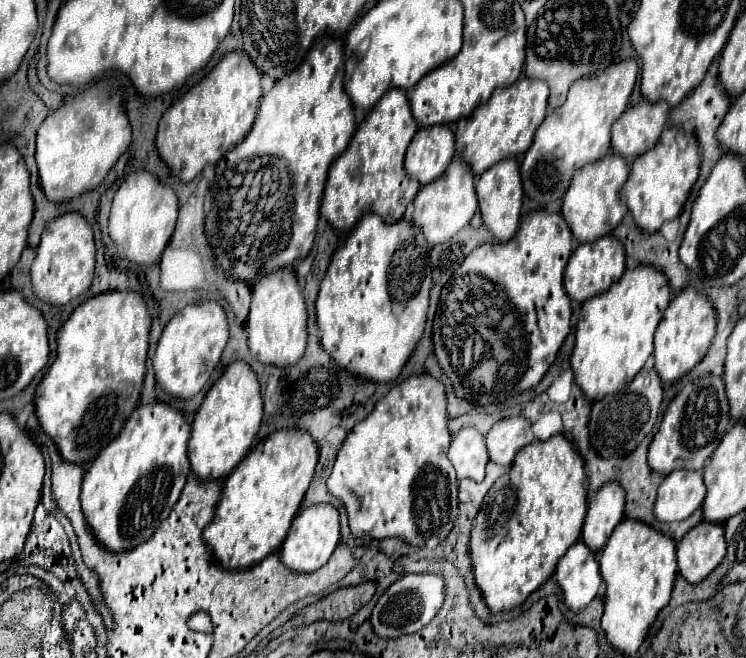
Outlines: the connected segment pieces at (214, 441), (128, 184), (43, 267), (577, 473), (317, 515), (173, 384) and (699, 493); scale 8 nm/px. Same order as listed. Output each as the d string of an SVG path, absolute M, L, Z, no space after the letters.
M237 360L225 368L221 378L207 392L191 423L189 464L201 480L221 480L247 456L263 418L263 400L257 374L247 362Z
M151 172L129 174L115 194L109 216L109 234L119 250L119 256L133 264L145 264L145 266L159 262L175 230L177 208L179 204L175 192L163 186Z
M77 212L63 214L47 224L41 234L41 244L37 246L37 256L31 266L33 292L47 304L61 306L83 294L93 282L95 270L95 242L91 224Z
M563 434L519 450L511 470L483 498L471 528L469 556L475 584L491 614L521 606L553 574L559 556L581 538L585 512L583 458Z
M315 504L297 514L285 542L281 544L279 556L291 572L311 574L329 560L337 544L339 544L339 512L331 504Z
M201 302L177 312L165 326L157 344L157 352L153 356L157 384L175 398L191 400L203 390L209 376L217 368L227 338L229 330L225 310L217 302Z
M675 470L665 476L653 506L659 522L681 522L691 516L705 498L705 484L701 472Z

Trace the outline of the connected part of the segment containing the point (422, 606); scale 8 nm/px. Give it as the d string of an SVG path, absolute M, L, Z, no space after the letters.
M405 574L395 584L391 584L383 596L377 600L373 614L371 614L371 626L377 636L381 638L397 638L405 634L413 634L427 626L439 608L443 606L445 590L443 590L443 578L437 574Z

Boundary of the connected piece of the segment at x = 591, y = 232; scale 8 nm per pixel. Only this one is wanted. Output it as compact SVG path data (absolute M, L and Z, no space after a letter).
M609 152L599 162L593 162L591 166L583 166L583 170L577 170L573 174L571 186L567 188L567 192L563 196L561 212L573 232L573 238L577 238L577 242L581 242L581 244L595 242L601 236L607 236L617 228L617 224L627 214L627 208L619 200L619 188L623 186L627 176L629 176L629 166L615 152Z

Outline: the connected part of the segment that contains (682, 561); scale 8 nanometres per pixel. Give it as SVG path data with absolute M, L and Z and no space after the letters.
M701 522L691 528L677 546L679 574L697 584L707 578L725 556L725 532L721 524Z

